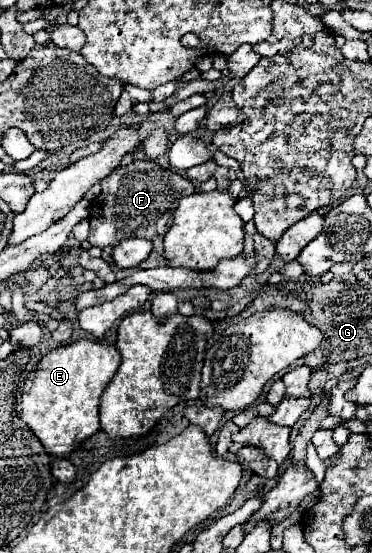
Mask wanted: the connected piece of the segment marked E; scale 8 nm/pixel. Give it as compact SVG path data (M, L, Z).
M74 340L72 344L58 346L50 350L36 366L36 370L28 376L26 388L22 394L22 420L32 428L32 432L38 436L38 440L44 444L46 452L58 458L68 456L72 450L78 448L78 444L86 438L90 438L94 432L100 430L98 420L98 404L100 394L104 392L106 384L112 380L114 372L120 366L120 352L114 344L108 342L94 342L94 340Z

